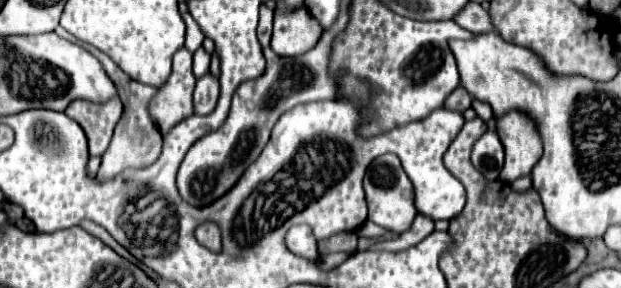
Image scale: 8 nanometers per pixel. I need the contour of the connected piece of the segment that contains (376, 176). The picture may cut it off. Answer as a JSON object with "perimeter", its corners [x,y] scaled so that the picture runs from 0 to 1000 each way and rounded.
{"perimeter":[[[618,535],[599,556],[586,611],[586,660],[589,660],[589,694],[593,694],[593,764],[596,771],[628,806],[638,806],[638,813],[660,799],[663,764],[673,743],[667,715],[667,660],[638,535]]]}

